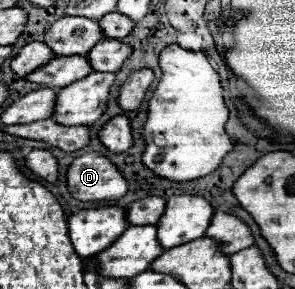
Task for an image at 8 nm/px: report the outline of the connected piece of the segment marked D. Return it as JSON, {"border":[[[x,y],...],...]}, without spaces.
{"border":[[[98,152],[74,158],[66,172],[66,184],[80,202],[114,202],[128,192],[128,182],[118,168]]]}

